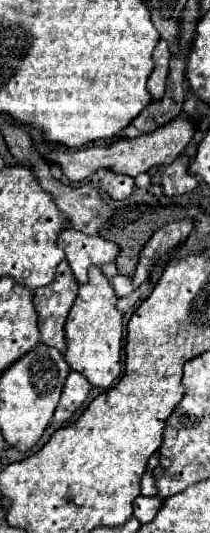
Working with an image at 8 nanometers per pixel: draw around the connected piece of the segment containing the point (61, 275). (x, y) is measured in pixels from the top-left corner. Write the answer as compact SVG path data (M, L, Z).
M66 261L56 267L56 277L50 285L34 291L34 307L40 319L40 339L42 343L56 347L64 353L64 323L68 311L78 295L78 283Z

